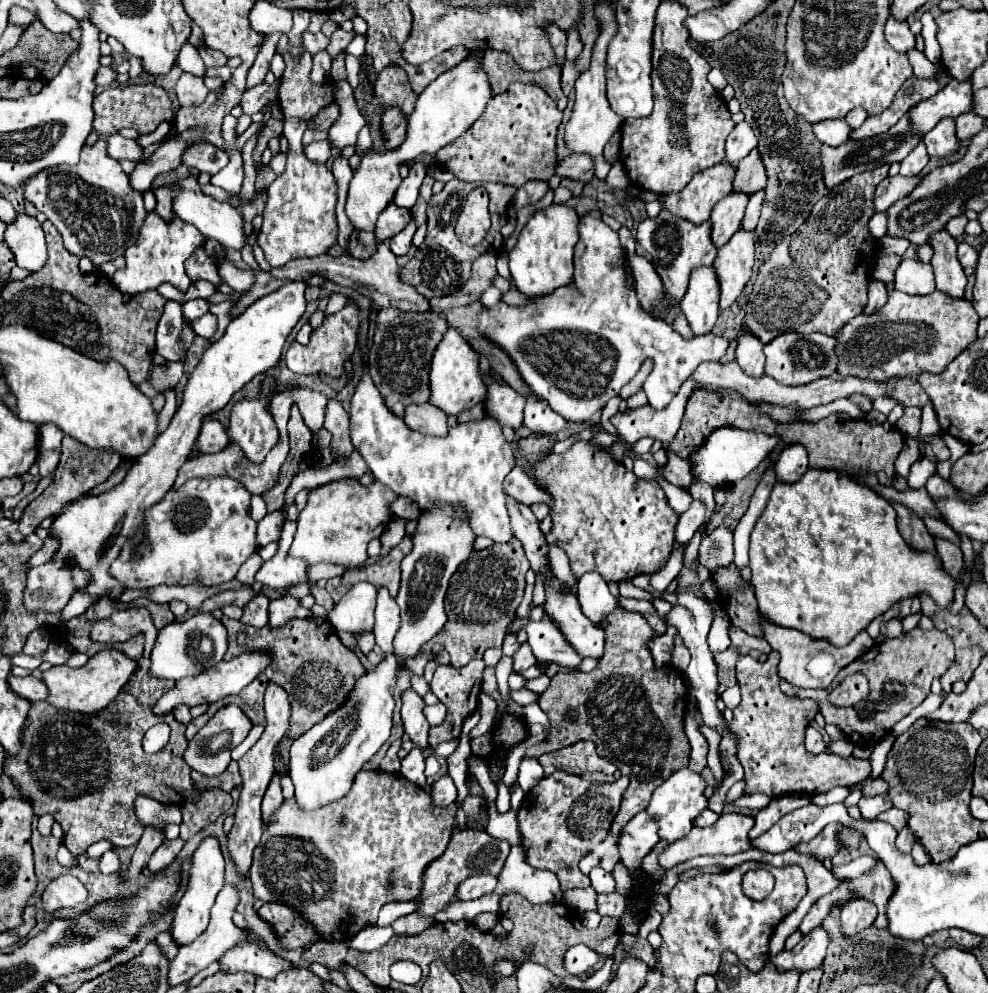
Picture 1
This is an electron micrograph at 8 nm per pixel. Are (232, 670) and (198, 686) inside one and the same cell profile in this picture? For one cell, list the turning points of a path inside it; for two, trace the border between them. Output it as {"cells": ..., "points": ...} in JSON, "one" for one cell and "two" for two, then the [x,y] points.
{"cells":"one","points":[[217,680]]}

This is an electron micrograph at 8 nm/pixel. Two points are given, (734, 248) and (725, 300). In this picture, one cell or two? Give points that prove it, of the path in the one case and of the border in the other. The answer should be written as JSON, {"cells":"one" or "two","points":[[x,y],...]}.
{"cells":"one","points":[[730,273]]}

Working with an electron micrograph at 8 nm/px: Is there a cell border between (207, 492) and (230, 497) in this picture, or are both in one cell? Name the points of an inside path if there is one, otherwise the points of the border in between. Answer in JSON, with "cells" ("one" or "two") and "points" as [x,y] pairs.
{"cells":"one","points":[[219,495]]}

